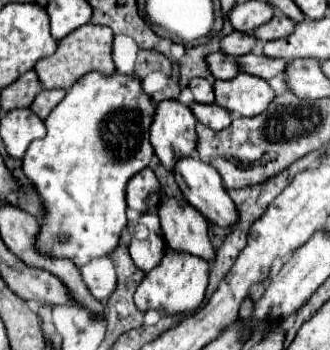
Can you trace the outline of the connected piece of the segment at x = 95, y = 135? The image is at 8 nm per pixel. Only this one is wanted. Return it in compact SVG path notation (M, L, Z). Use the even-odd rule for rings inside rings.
M87 73L49 113L45 119L47 137L29 145L21 165L25 177L33 183L43 203L43 215L37 219L39 233L35 241L35 247L41 255L69 259L75 263L75 267L81 269L91 259L105 257L119 245L119 233L127 225L125 187L129 179L145 169L153 157L153 147L149 143L149 127L153 117L153 101L143 93L141 81L137 81L133 75L119 73L113 73L111 77L101 77L101 73Z

